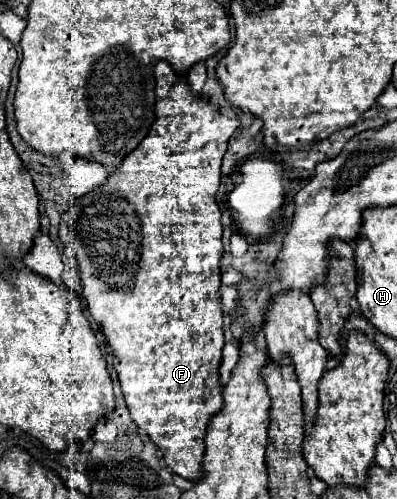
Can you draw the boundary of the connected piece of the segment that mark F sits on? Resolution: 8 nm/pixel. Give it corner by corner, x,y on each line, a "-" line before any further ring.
160,61
154,66
156,78
156,125
152,125
152,133
124,159
120,169
114,169
108,181
96,189
96,193
88,193
88,197
80,197
80,201
72,201
68,211
62,215
60,221
60,235
72,235
74,241
74,257
82,277
82,297
88,303
90,315
100,323
100,331
104,333
108,347
114,355
114,369
118,371
118,379
122,383
122,393
128,405
128,411
152,443
162,451
166,465
180,477
190,481
202,479
202,459
204,459
204,435
206,425
214,413
222,407
222,387
220,387
220,363
222,363
222,347
224,347
224,331
222,331
222,303
220,303
220,257
224,255
222,249
222,225
220,225
220,209
216,203
216,191
220,185
220,165
226,153
226,145
230,135
238,127
236,117
228,117
216,111
210,103
202,101
200,95
194,95
188,89
186,77
176,77
176,71
166,63

